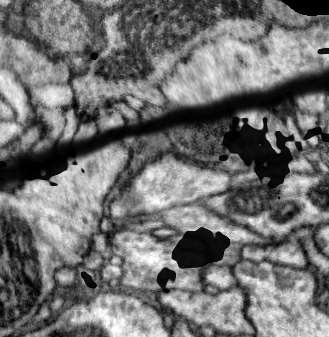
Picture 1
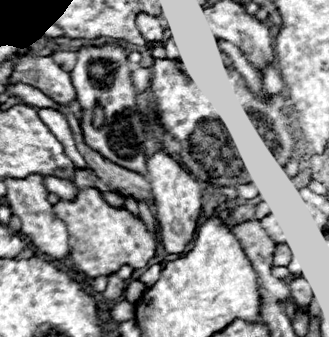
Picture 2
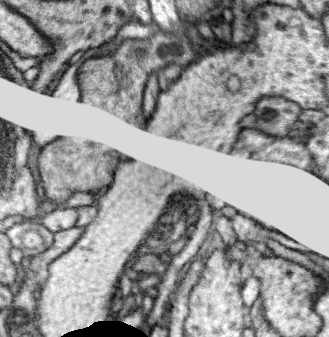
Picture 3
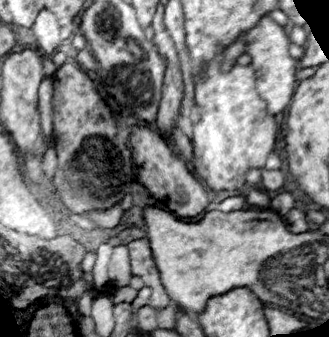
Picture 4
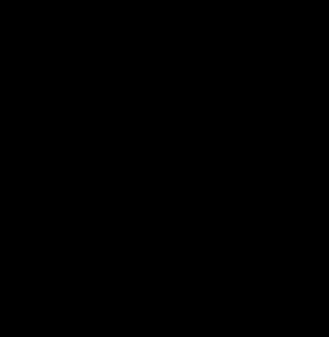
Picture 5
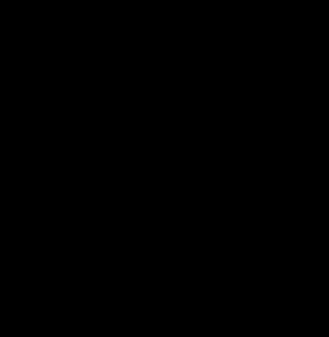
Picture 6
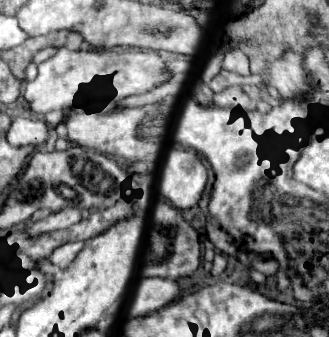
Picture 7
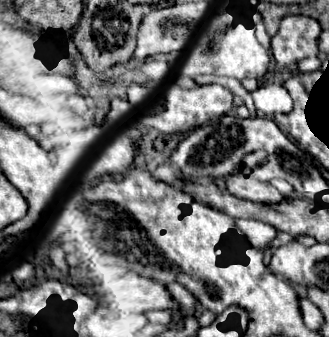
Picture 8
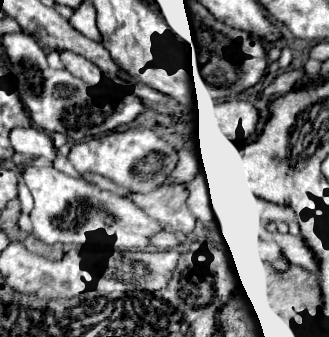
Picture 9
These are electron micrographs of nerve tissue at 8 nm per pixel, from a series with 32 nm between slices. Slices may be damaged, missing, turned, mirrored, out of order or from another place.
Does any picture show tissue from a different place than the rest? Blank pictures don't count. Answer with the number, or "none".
3

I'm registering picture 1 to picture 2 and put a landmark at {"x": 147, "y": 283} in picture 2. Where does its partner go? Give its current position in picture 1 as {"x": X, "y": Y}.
{"x": 95, "y": 244}

